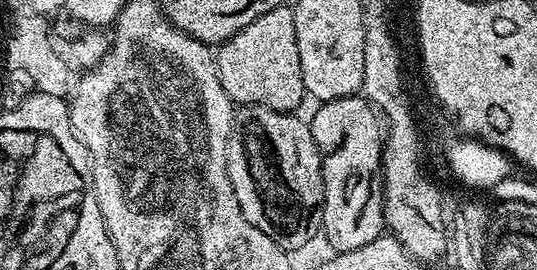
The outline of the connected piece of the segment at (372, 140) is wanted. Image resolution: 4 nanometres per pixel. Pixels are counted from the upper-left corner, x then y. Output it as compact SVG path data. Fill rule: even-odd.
M361 94L339 100L328 100L319 103L317 107L314 117L309 117L308 123L312 130L312 138L322 156L322 177L326 201L322 207L320 232L323 237L326 235L326 240L334 247L335 253L360 250L360 246L368 246L368 242L383 235L386 222L382 209L381 181L384 124L374 105Z

